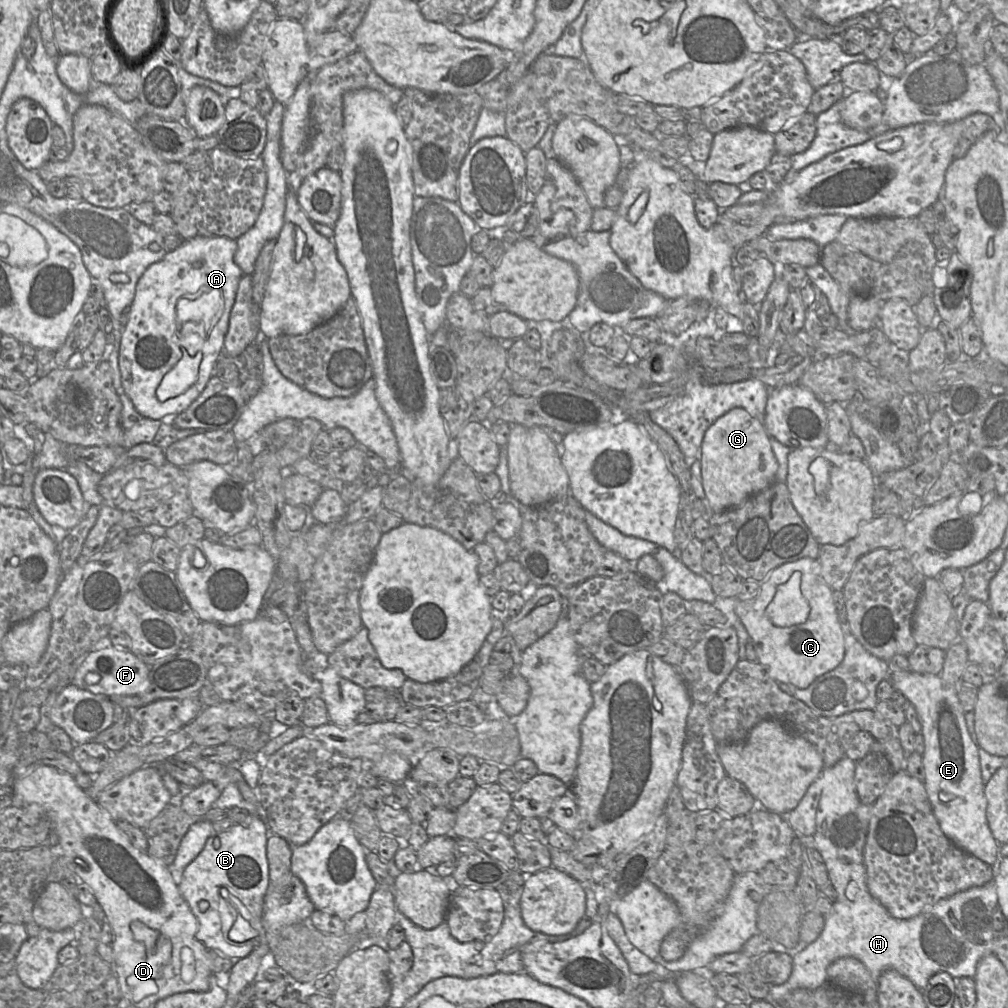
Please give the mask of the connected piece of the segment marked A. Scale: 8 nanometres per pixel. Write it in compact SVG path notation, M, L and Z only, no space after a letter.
M195 237L186 239L179 247L167 252L161 260L151 264L138 280L136 294L130 307L129 319L121 339L119 368L124 390L136 410L142 416L172 423L174 416L186 410L199 397L210 378L214 375L216 364L224 354L224 340L229 327L231 310L235 302L239 281L244 275L234 261L236 250L236 240L227 237Z

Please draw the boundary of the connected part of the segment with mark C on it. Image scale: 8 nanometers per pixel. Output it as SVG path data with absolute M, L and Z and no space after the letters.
M806 557L774 569L760 583L760 591L754 598L750 600L737 598L735 601L735 613L754 642L757 662L766 668L769 676L777 683L789 683L805 689L815 679L835 669L843 661L845 637L832 594L833 590L821 576L819 561Z

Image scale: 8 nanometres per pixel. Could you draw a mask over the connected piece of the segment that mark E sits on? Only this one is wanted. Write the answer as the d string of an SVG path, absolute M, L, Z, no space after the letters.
M911 670L889 674L894 689L915 706L922 725L924 753L923 780L934 816L950 841L983 862L993 865L1002 859L1000 844L994 839L986 818L986 797L981 779L978 747L971 739L965 712L959 702L956 686L943 682L940 675L921 674Z

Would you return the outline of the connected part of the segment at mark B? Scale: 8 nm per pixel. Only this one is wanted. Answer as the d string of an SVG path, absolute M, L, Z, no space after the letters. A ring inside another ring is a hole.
M253 815L248 825L233 824L224 832L214 834L207 840L200 854L177 877L178 889L188 903L191 911L198 921L196 938L210 951L221 958L230 959L233 962L248 956L263 939L262 915L264 898L269 885L269 871L267 859L267 839L269 830L266 824L257 815ZM219 891L230 904L237 903L237 912L248 920L251 926L259 932L259 936L245 941L241 945L233 945L225 940L221 930L219 915Z

